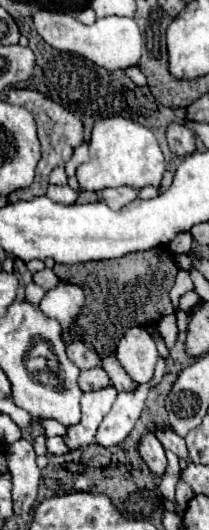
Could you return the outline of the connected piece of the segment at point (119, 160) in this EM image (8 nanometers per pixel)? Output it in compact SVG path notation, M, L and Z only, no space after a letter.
M112 116L112 118L102 118L94 124L90 138L90 160L78 168L76 178L80 182L80 188L88 192L98 192L116 186L132 186L140 190L148 184L158 186L162 182L164 170L166 170L166 160L154 134L146 126L130 118Z

